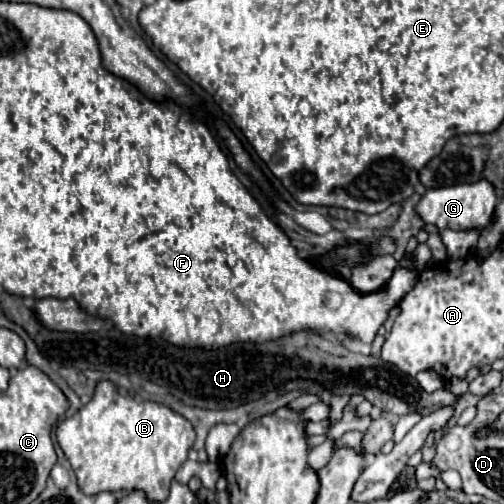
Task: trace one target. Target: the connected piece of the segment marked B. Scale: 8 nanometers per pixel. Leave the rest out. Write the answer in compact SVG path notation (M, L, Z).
M106 379L98 381L92 399L72 417L60 421L56 429L58 445L86 495L140 489L154 501L166 499L170 481L186 461L194 437L192 423L180 413L156 401L136 403L134 397L120 395L118 387Z

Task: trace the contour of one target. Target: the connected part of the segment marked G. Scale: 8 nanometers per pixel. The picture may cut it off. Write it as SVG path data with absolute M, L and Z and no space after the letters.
M478 181L478 183L470 183L470 185L458 185L458 187L442 187L438 191L426 191L426 195L420 199L418 203L418 213L420 217L430 223L436 225L440 231L442 229L452 229L452 231L484 231L494 223L496 217L496 193L494 187L488 181Z

